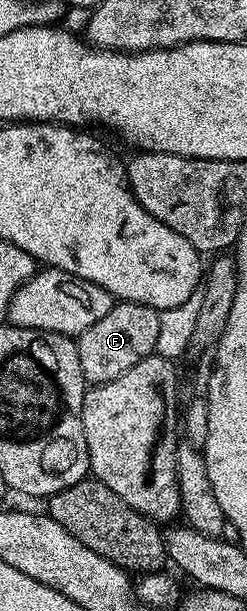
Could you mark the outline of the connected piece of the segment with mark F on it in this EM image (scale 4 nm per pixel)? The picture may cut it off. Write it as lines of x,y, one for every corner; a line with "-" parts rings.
117,301
110,308
110,312
106,312
106,316
98,320
98,324
90,324
86,332
79,334
75,343
85,383
99,384
114,380
122,376
122,372
130,372
134,364
155,354
159,314
159,310
137,302

